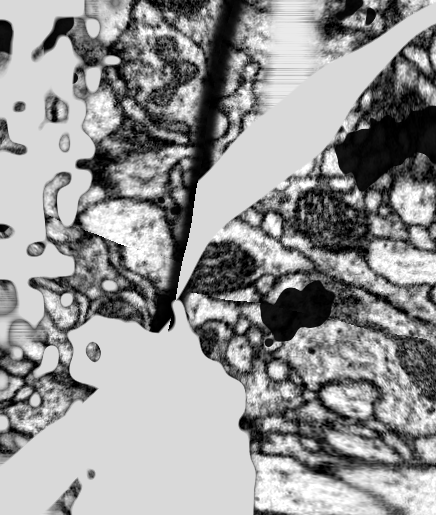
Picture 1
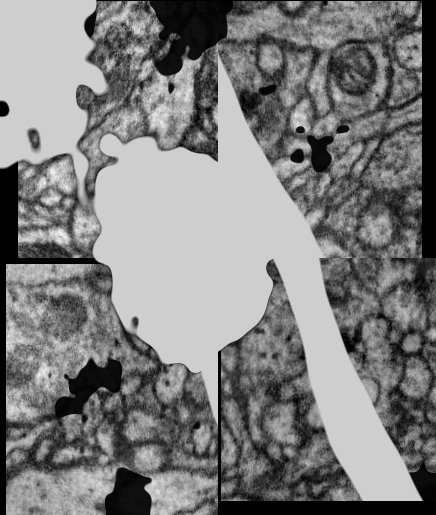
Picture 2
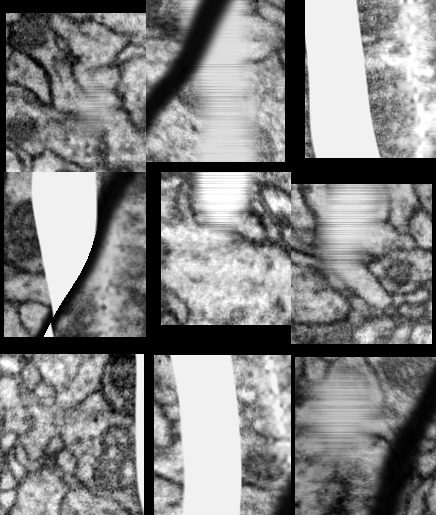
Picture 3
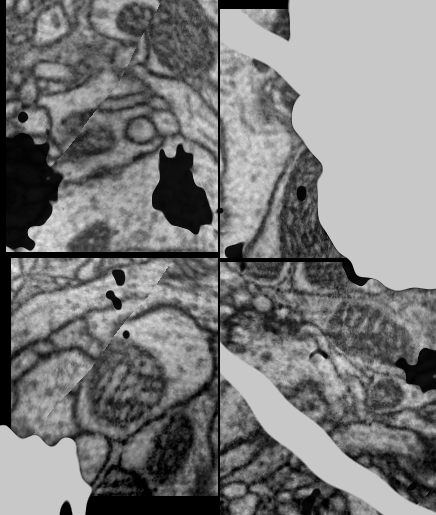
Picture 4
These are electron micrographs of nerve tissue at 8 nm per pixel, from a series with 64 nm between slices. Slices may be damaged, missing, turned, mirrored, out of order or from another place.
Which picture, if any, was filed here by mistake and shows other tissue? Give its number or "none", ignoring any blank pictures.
4

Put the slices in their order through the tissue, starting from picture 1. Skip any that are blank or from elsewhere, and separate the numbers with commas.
1, 2, 3

